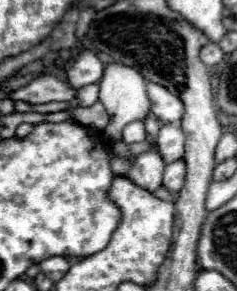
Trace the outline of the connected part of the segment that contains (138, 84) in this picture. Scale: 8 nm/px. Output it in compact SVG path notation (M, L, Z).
M110 62L104 70L104 76L102 76L102 82L100 82L100 102L104 104L104 108L108 110L110 114L110 124L102 130L104 138L114 144L116 140L120 140L122 136L122 128L134 120L140 120L140 118L146 118L148 112L150 112L150 98L148 98L148 92L146 92L146 80L142 78L142 74L126 64L120 64L120 62Z

